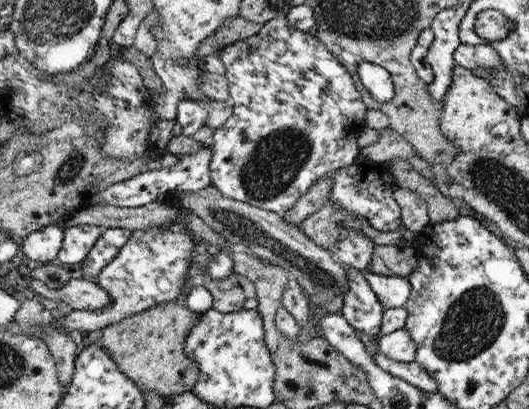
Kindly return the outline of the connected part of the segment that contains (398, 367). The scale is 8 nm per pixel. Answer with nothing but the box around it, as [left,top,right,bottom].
[371,352,438,392]

